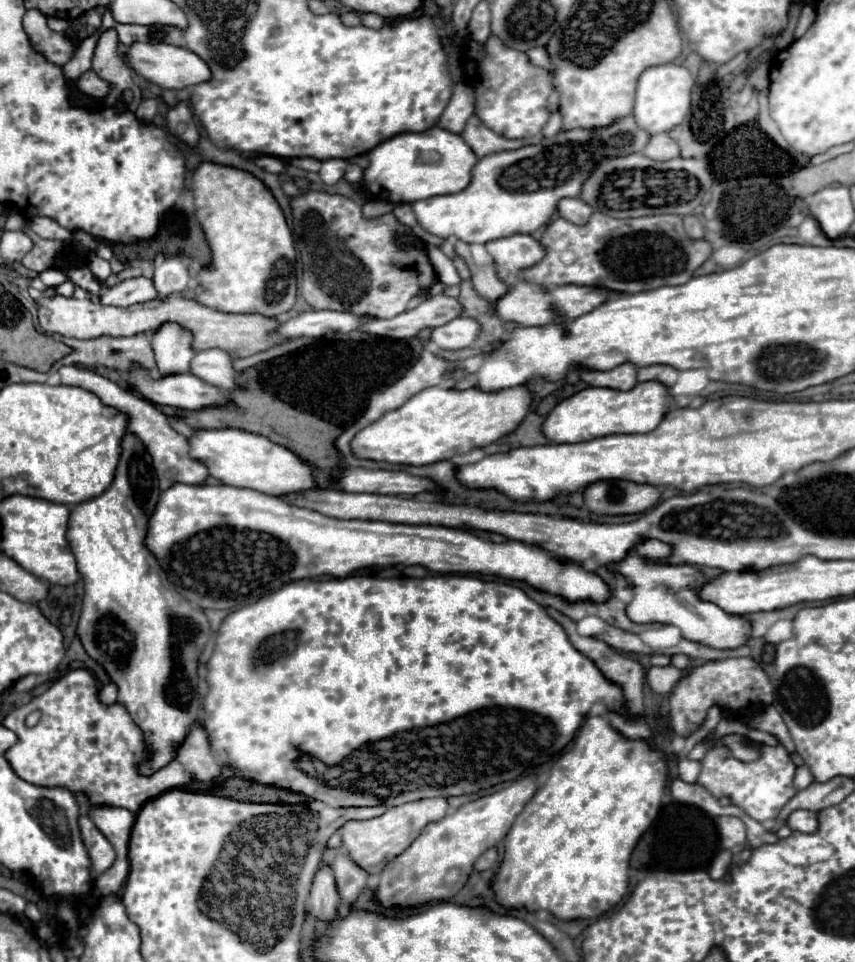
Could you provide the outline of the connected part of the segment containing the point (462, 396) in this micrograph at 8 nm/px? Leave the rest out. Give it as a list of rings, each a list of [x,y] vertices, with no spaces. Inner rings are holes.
[[[526,385],[502,389],[500,393],[430,387],[358,431],[350,441],[350,449],[358,459],[386,461],[392,465],[430,465],[446,461],[512,433],[526,417],[530,403],[532,393]]]

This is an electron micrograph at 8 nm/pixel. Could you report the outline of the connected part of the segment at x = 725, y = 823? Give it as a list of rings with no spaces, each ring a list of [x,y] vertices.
[[[718,817],[718,833],[720,833],[722,847],[732,849],[744,843],[746,825],[738,817]]]

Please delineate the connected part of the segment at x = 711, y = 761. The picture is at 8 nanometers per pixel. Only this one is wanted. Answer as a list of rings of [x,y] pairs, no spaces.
[[[760,743],[758,759],[744,763],[732,757],[732,751],[726,745],[710,747],[702,759],[702,771],[696,783],[702,783],[702,787],[710,791],[716,799],[728,797],[732,805],[740,807],[756,821],[774,819],[778,817],[780,809],[796,795],[796,787],[792,785],[796,765],[788,755],[778,755],[778,753],[788,753],[788,751],[784,749],[784,745],[770,747],[766,743]]]

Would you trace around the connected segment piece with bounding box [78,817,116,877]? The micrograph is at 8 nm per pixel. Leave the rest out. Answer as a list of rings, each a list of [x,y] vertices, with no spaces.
[[[80,817],[80,833],[84,847],[88,851],[88,857],[92,861],[92,877],[102,875],[116,859],[114,847],[108,843],[108,839],[98,831],[98,827],[90,821],[90,817]]]

